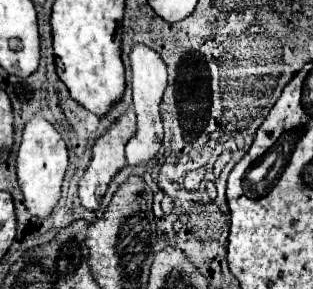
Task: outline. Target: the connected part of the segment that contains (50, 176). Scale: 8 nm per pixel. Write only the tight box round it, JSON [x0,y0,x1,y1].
[16,116,68,218]

